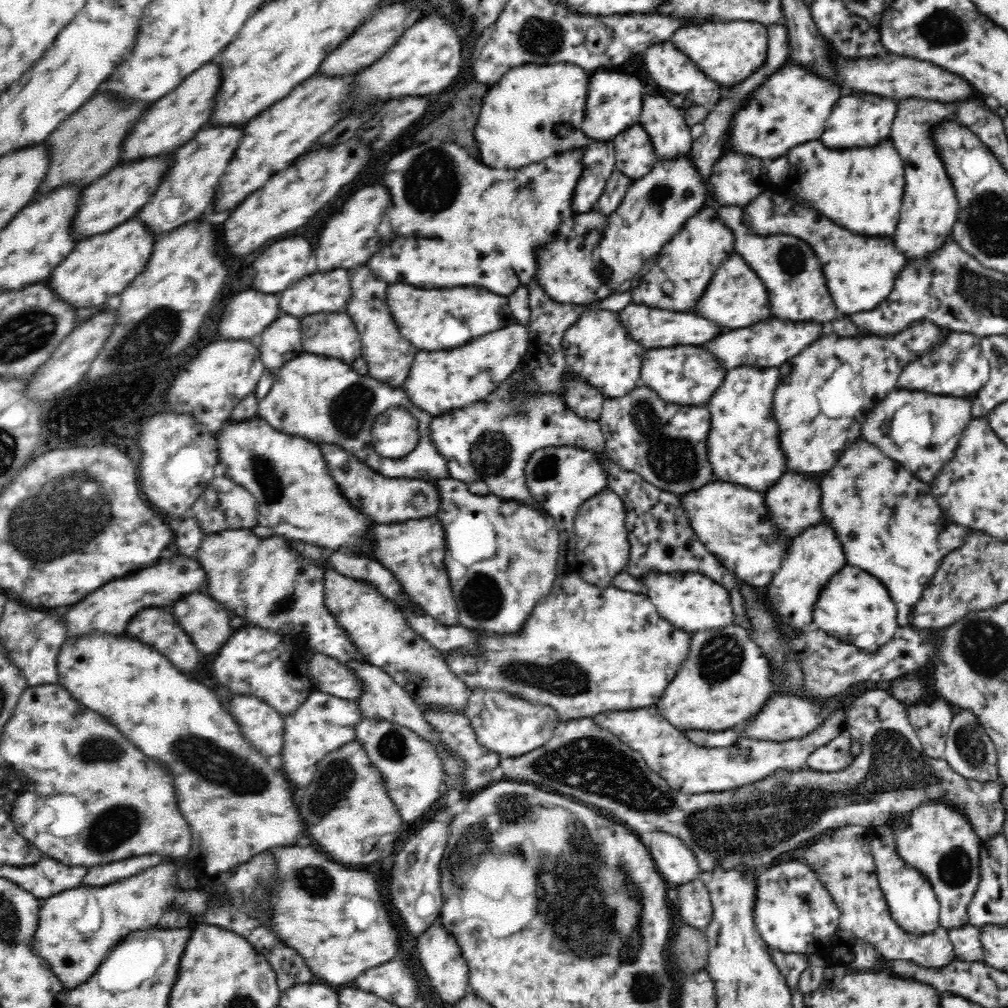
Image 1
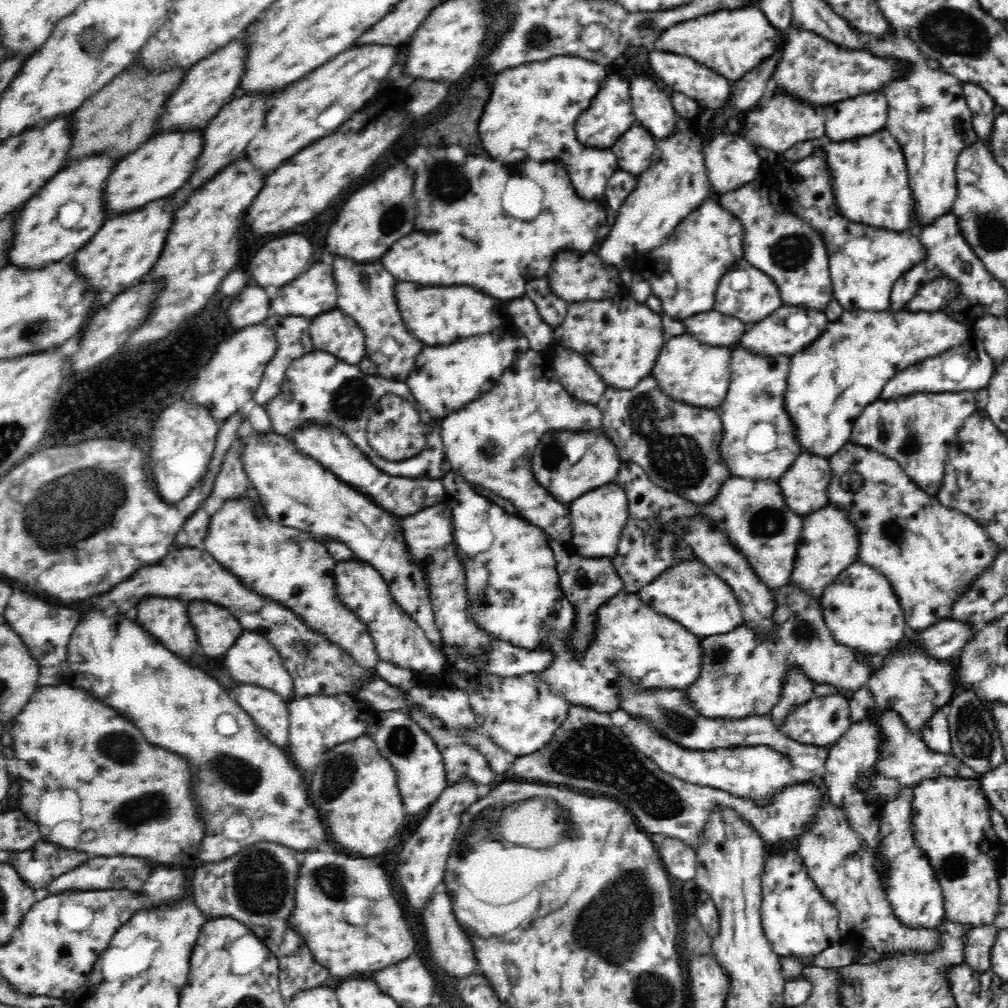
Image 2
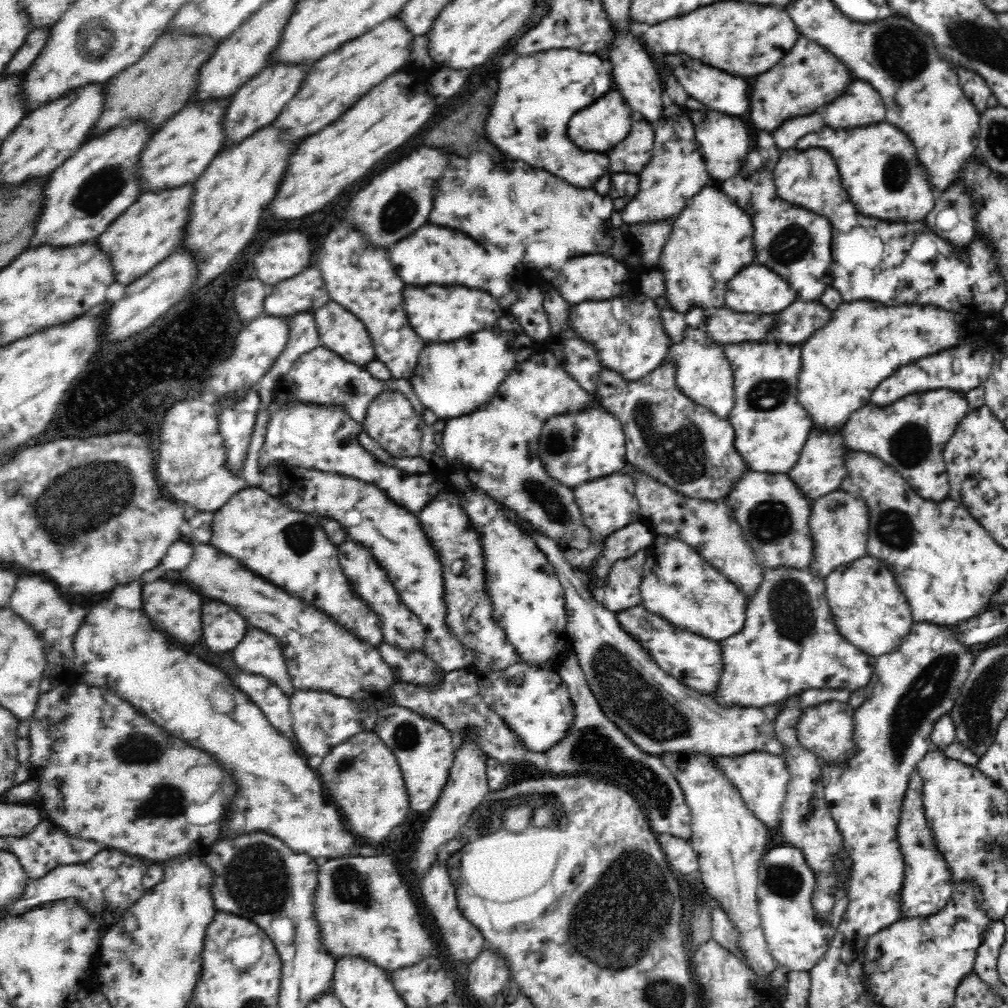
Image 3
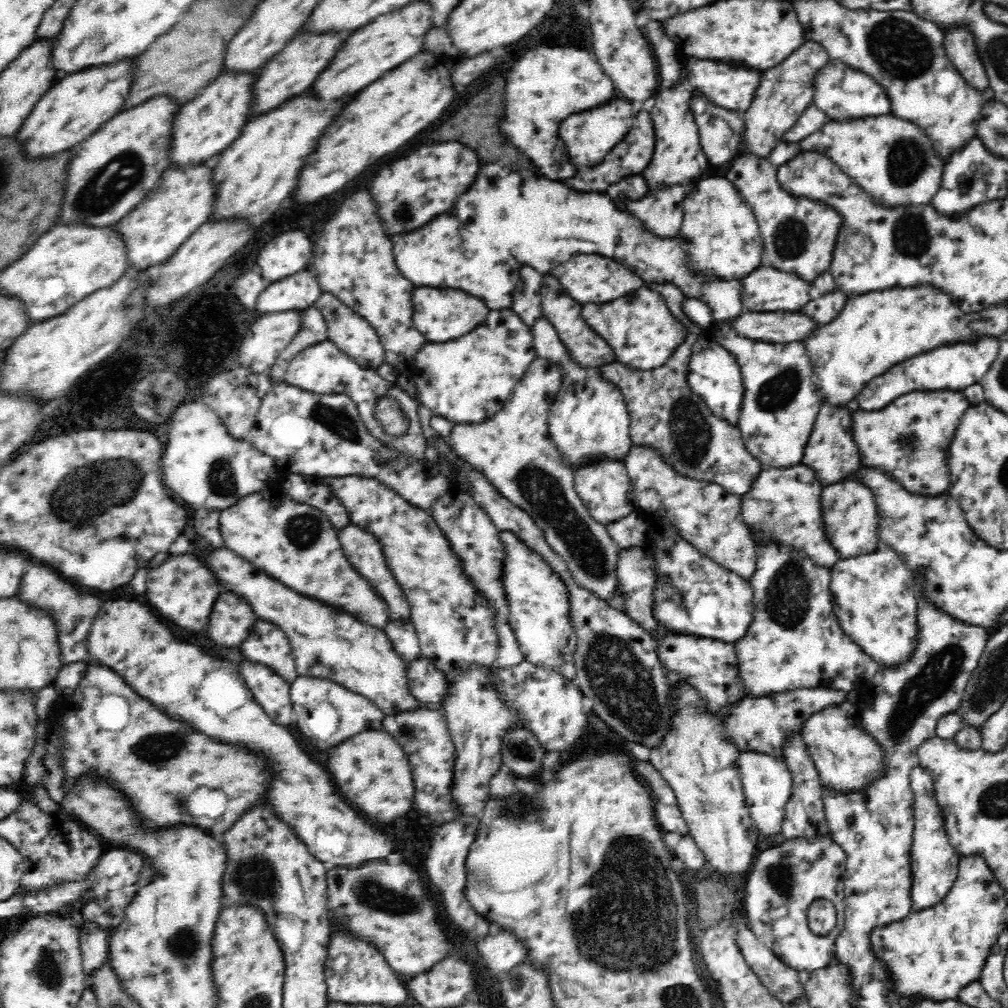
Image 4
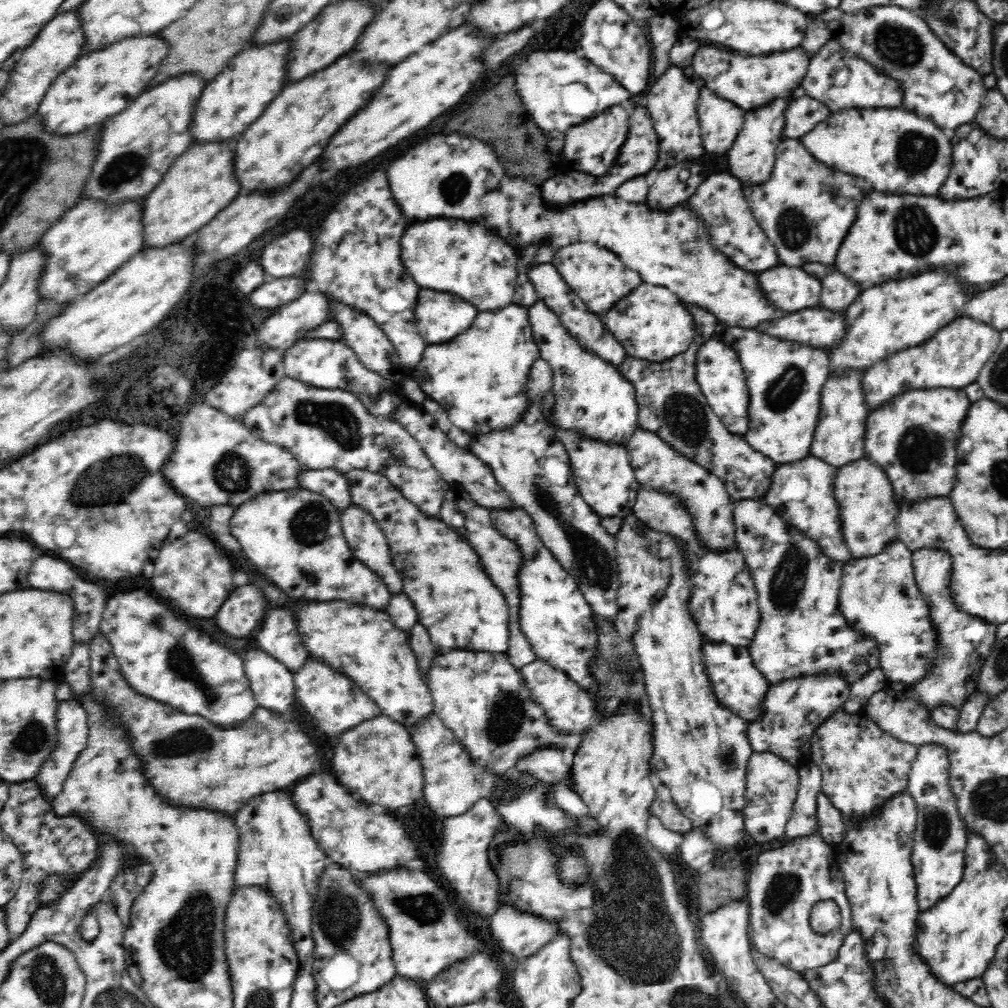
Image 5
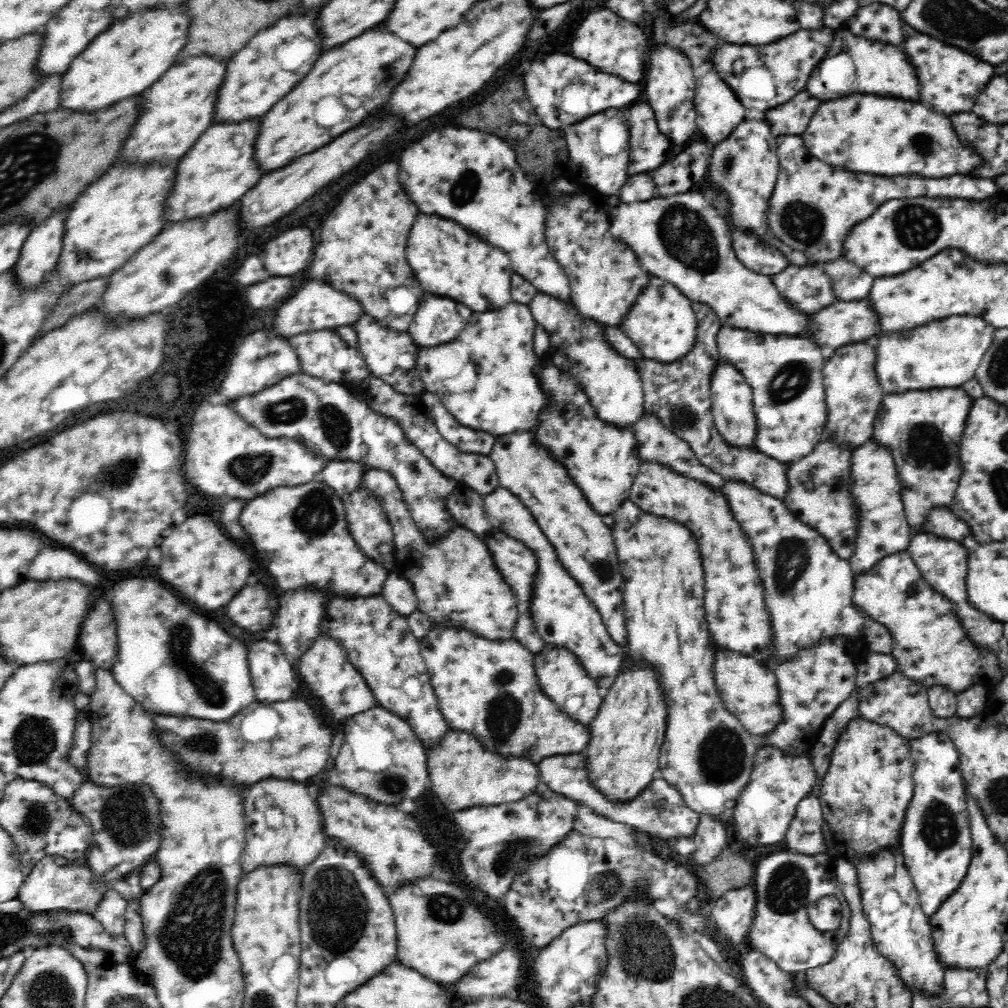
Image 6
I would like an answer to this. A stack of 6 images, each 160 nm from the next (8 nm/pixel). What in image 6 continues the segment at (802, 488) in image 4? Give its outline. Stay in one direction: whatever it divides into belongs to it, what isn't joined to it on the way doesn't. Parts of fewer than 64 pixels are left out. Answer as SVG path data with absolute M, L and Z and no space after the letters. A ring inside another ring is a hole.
M828 436L823 438L810 454L800 458L788 468L788 480L792 482L792 490L788 494L788 498L784 498L783 502L788 502L787 506L792 514L800 518L802 522L810 527L818 530L822 536L828 539L828 543L834 549L835 554L844 561L850 561L856 552L856 540L859 539L859 529L861 521L859 520L859 508L855 504L855 498L852 495L852 454L853 450L842 443L838 443L836 438Z

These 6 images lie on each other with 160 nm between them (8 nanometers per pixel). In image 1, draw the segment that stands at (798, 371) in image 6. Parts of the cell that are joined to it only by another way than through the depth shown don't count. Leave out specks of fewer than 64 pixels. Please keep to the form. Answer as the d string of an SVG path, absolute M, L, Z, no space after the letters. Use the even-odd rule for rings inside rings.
M735 366L707 403L712 428L708 452L718 480L736 482L765 491L788 471L788 458L780 443L780 427L774 417L774 394L780 384L780 367Z

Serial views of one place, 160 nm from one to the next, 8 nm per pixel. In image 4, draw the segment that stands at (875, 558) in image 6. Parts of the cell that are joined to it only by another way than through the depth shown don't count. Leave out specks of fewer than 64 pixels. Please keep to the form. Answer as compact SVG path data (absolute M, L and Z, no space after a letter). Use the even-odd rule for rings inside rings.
M856 472L827 484L823 490L823 512L825 513L825 524L827 534L832 545L840 551L841 559L854 558L858 555L866 555L872 551L881 549L881 513L877 506L875 492L868 483L864 483Z

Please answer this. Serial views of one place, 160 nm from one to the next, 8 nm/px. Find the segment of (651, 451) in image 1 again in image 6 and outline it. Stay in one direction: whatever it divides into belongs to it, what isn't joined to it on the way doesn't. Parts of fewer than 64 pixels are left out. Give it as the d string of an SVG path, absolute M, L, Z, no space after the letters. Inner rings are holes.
M692 301L692 308L697 318L697 338L694 348L680 360L662 363L644 358L634 360L640 368L644 387L644 410L660 415L660 421L674 431L678 437L688 441L700 462L726 479L744 479L764 494L784 499L790 493L788 484L788 464L778 462L775 458L760 454L750 448L735 448L726 444L717 432L712 412L711 382L720 362L717 347L717 334L723 327L720 317L701 302Z

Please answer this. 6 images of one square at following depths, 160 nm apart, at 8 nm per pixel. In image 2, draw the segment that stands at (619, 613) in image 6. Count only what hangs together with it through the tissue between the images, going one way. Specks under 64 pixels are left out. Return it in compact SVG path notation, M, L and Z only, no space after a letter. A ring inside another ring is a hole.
M528 349L516 359L498 380L498 384L486 392L482 398L469 402L461 408L445 416L442 420L442 440L444 452L450 460L451 468L472 485L482 486L501 499L508 500L518 510L518 516L530 525L538 527L550 540L558 541L573 550L572 540L575 538L571 508L560 502L542 485L531 468L531 454L544 431L552 429L597 429L602 425L602 405L577 399L560 383L554 370L554 359L548 351Z

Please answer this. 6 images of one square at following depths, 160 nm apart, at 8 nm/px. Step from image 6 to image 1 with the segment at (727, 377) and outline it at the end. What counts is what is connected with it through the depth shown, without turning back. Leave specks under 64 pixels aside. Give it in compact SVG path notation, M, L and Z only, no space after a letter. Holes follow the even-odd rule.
M680 345L668 348L648 349L650 352L644 354L642 370L640 372L641 384L645 384L666 402L674 403L682 406L706 406L710 398L714 396L716 390L719 390L724 382L727 371L726 367L720 363L720 359L706 347L701 345Z

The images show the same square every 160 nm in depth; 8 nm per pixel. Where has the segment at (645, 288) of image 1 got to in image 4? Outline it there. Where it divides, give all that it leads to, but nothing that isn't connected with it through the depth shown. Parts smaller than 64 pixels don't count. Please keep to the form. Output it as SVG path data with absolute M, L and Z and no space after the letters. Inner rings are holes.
M704 178L694 186L694 190L684 198L683 223L680 235L686 239L686 255L690 255L690 265L704 275L720 275L726 279L744 279L756 268L763 266L764 241L760 234L760 226L752 207L746 199L738 194L736 185L727 178Z

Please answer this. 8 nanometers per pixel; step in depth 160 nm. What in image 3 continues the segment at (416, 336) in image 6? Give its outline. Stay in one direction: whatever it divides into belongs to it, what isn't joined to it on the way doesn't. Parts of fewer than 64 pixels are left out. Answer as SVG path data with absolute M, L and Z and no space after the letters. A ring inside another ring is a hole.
M408 286L408 294L404 294L404 303L408 310L408 318L414 326L414 330L426 340L426 342L450 342L456 338L462 338L491 327L496 319L506 313L492 296L480 290L462 288L462 286L424 286L414 288Z

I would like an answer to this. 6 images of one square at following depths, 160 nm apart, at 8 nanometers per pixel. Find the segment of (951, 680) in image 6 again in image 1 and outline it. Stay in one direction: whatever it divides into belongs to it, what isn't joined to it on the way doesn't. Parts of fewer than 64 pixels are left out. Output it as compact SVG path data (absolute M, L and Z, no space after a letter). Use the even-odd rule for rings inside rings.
M850 564L832 576L820 592L813 610L812 627L826 632L841 643L854 645L868 653L893 640L901 628L896 603L884 583L876 575Z

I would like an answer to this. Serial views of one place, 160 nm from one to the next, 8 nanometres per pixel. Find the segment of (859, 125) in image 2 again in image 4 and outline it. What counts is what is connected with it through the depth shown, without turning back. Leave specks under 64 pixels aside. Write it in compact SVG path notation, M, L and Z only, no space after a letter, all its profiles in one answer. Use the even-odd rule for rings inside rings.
M829 57L813 75L812 104L823 110L830 119L862 118L862 116L876 116L876 114L891 112L887 88L878 84L868 74L864 74L864 71L850 68L850 65L844 61Z

